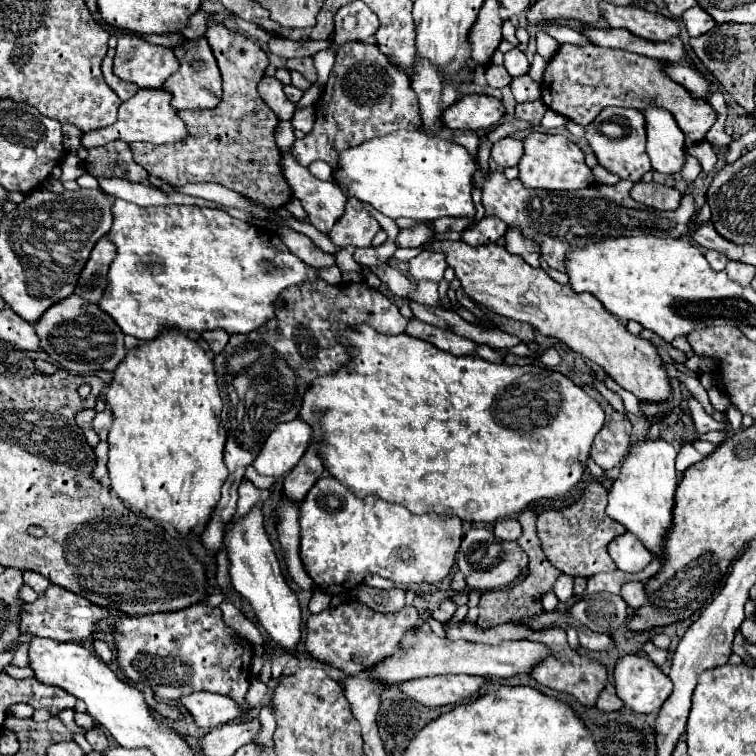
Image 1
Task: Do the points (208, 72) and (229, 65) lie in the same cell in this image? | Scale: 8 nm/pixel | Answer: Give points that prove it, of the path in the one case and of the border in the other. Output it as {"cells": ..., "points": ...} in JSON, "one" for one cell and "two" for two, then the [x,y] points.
{"cells":"two","points":[[204,37],[208,40],[209,46],[212,48],[214,57],[216,58],[218,67],[221,71],[222,79]]}

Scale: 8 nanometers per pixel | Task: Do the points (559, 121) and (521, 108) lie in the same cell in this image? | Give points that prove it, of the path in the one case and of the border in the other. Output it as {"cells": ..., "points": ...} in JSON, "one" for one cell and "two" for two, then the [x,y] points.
{"cells":"two","points":[[539,125],[540,121],[542,120],[542,117],[549,110]]}

